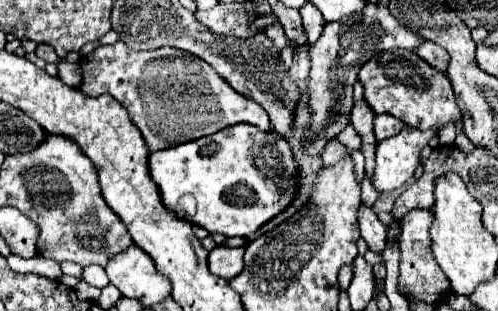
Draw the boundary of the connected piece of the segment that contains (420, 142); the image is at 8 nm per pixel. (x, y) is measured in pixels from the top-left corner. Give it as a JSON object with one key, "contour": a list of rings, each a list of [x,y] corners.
{"contour":[[[404,127],[398,135],[382,139],[376,149],[376,175],[372,185],[378,191],[392,191],[410,181],[420,165],[422,149],[434,135],[436,129],[418,131],[414,127]]]}

